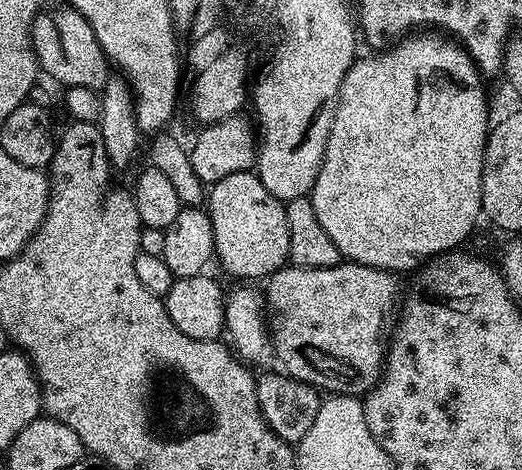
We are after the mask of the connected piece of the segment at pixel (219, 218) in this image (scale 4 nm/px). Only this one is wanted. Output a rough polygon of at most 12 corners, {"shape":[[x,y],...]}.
{"shape":[[247,170],[207,190],[216,261],[237,280],[289,262],[285,203]]}

